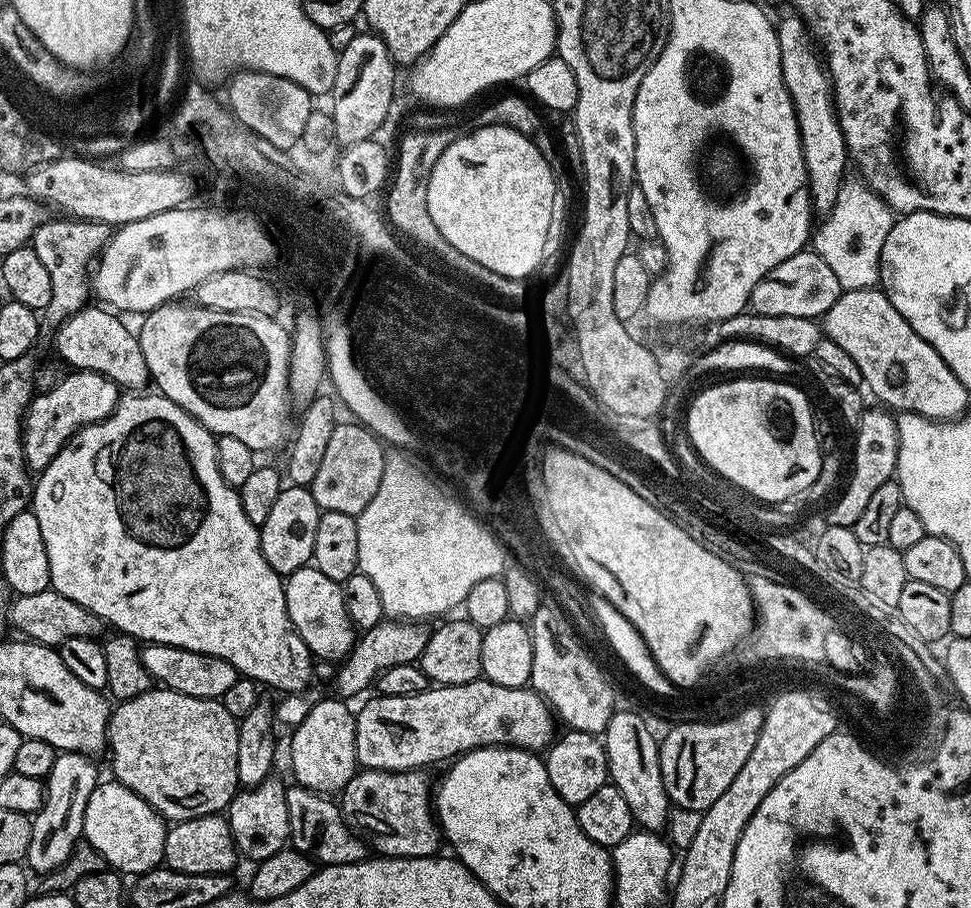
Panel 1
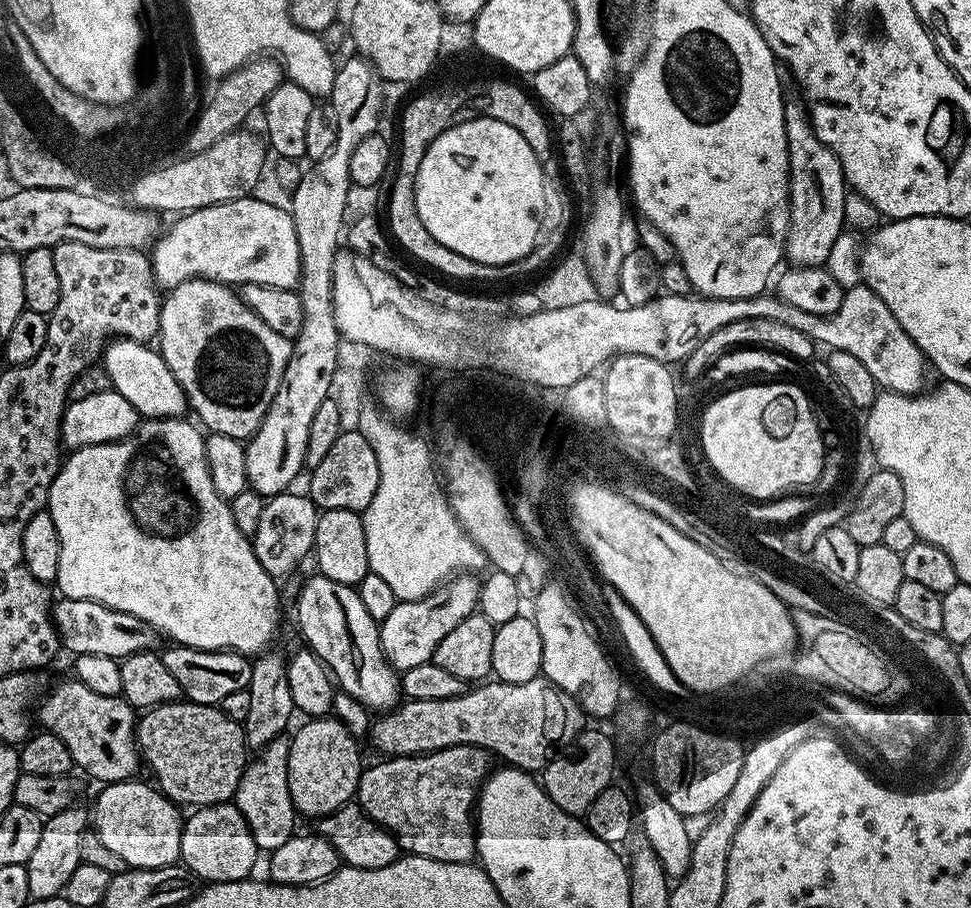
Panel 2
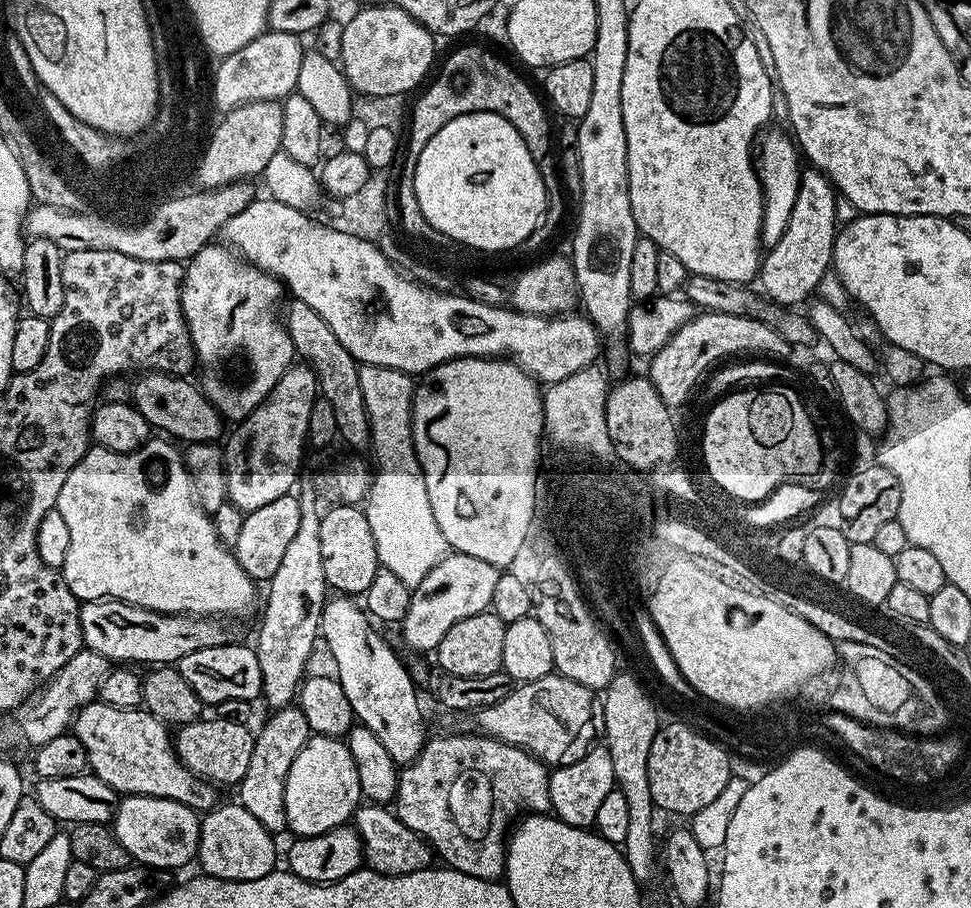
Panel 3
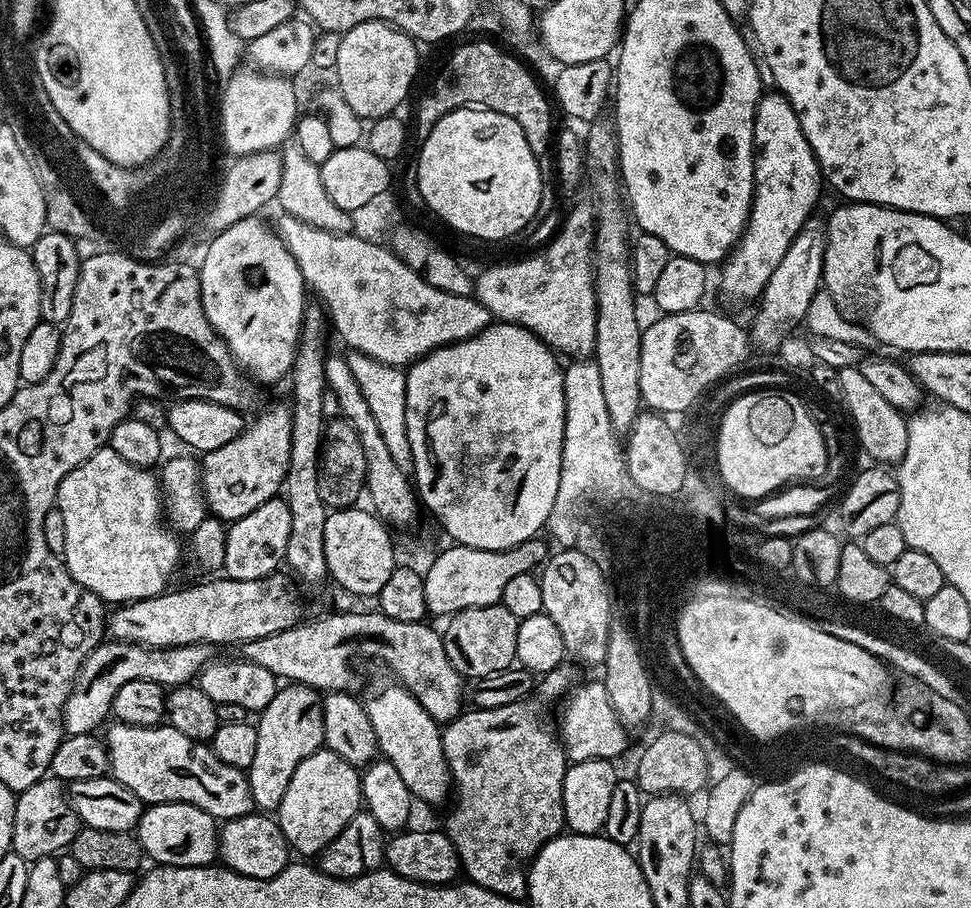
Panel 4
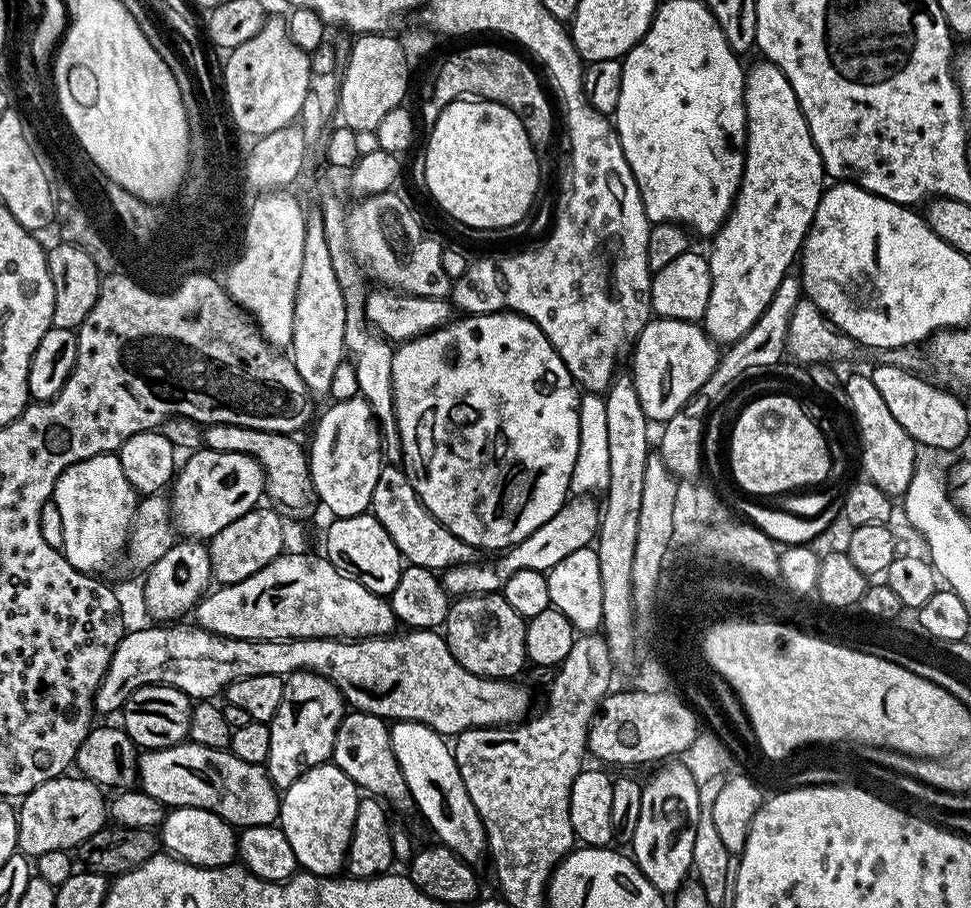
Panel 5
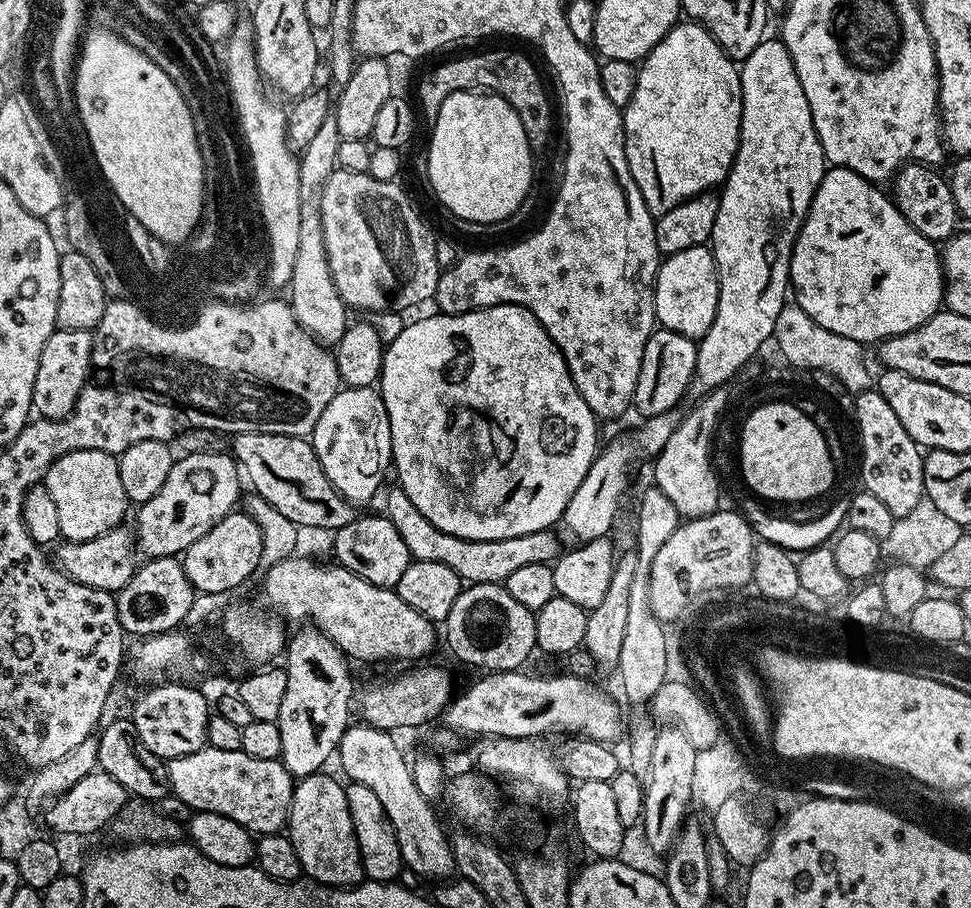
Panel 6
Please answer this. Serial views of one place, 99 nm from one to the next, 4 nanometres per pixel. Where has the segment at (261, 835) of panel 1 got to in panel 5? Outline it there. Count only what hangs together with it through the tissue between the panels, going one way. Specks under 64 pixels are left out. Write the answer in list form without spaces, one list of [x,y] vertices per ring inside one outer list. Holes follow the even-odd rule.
[[[302,670],[285,677],[282,702],[278,702],[278,710],[268,724],[270,742],[268,757],[263,762],[274,787],[286,789],[298,782],[306,770],[331,761],[334,734],[338,732],[345,711],[344,695],[327,676]]]

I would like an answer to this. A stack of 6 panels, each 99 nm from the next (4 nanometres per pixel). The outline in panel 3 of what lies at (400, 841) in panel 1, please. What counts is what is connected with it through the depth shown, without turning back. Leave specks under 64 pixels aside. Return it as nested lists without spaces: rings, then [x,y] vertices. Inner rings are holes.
[[[471,731],[436,736],[433,740],[431,737],[416,759],[399,769],[394,811],[407,828],[428,841],[433,853],[439,859],[441,856],[447,867],[474,878],[499,881],[504,874],[506,837],[514,821],[521,814],[544,814],[551,809],[550,768],[524,748]]]

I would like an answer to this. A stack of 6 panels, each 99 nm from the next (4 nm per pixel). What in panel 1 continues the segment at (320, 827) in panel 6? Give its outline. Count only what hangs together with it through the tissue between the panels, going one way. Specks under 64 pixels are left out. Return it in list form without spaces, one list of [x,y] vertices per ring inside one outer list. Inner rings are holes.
[[[321,698],[306,714],[306,718],[296,728],[291,729],[292,736],[292,772],[296,775],[295,783],[302,788],[309,788],[317,794],[339,794],[344,791],[346,782],[358,771],[356,762],[356,718],[353,709],[348,709],[343,699]]]

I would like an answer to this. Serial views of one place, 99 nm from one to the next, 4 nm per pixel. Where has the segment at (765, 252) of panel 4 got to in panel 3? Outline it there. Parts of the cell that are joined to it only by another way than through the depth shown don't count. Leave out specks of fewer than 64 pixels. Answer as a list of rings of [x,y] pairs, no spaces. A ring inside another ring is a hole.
[[[768,126],[757,135],[754,141],[754,163],[756,177],[760,179],[760,189],[764,195],[764,213],[762,214],[762,230],[760,239],[771,246],[782,238],[786,230],[786,222],[790,222],[790,213],[794,210],[794,202],[798,199],[798,186],[802,171],[802,153],[796,147],[795,139],[787,131]]]

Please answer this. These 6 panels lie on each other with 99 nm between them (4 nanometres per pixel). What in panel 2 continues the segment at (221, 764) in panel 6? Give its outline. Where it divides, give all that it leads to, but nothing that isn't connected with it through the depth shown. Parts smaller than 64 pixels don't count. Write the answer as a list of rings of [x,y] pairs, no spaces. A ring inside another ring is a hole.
[[[69,678],[60,684],[44,701],[39,701],[38,724],[45,732],[52,732],[66,744],[72,755],[73,765],[88,776],[100,780],[101,785],[117,784],[137,775],[136,767],[142,760],[136,747],[134,731],[134,709],[123,696],[106,697],[82,686],[82,682]],[[41,724],[41,725],[40,725]]]

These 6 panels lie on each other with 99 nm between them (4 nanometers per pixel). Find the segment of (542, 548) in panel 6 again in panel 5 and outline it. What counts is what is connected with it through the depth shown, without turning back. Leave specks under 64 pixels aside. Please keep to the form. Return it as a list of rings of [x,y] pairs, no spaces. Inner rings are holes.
[[[403,467],[382,468],[378,482],[375,483],[370,512],[378,518],[378,522],[382,522],[382,526],[386,526],[386,534],[394,538],[394,546],[398,546],[401,557],[409,565],[429,570],[443,570],[459,564],[470,564],[477,559],[477,547],[455,537],[426,508],[408,480],[408,473]]]

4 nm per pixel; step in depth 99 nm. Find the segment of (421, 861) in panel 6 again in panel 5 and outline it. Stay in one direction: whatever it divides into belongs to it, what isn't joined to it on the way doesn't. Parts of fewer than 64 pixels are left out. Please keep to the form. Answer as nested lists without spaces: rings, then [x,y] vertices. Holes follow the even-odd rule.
[[[345,711],[338,732],[334,734],[331,763],[344,771],[357,788],[379,798],[385,805],[393,804],[400,812],[413,811],[412,795],[406,786],[406,778],[402,778],[398,758],[394,758],[392,734],[384,717],[369,712]]]

